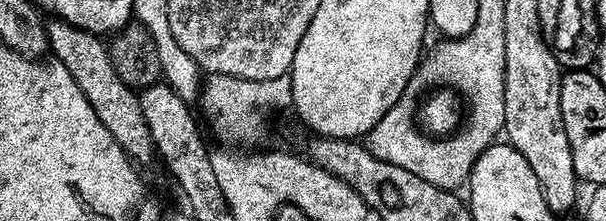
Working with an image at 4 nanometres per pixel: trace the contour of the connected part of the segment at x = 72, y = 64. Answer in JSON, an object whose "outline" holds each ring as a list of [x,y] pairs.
{"outline":[[[53,19],[46,24],[45,33],[49,36],[49,47],[52,56],[71,71],[71,79],[79,83],[79,91],[87,95],[87,103],[99,115],[99,123],[111,131],[111,135],[121,147],[130,161],[144,167],[155,157],[151,131],[144,121],[143,108],[139,96],[130,89],[119,75],[115,75],[115,67],[111,67],[111,55],[106,42],[96,33],[88,33],[85,29],[77,29],[71,23]]]}

